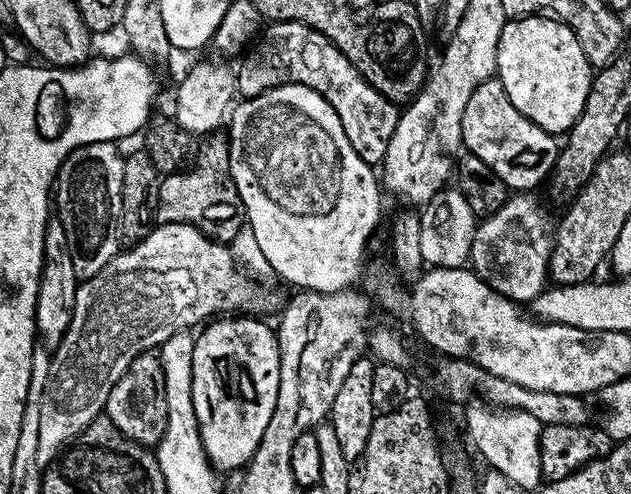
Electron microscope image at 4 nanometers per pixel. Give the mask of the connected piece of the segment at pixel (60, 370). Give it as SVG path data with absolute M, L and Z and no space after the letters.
M165 222L156 225L154 228L156 230L149 231L132 250L124 249L122 252L116 254L114 258L111 258L109 264L105 264L105 268L101 268L101 272L97 272L97 276L82 279L79 283L79 287L75 293L73 316L69 320L69 328L63 333L61 344L54 347L53 353L51 354L49 372L47 373L45 388L41 396L41 420L39 421L37 439L37 464L41 468L50 466L67 449L69 443L78 438L80 432L94 418L100 417L106 411L109 392L113 392L113 384L117 384L117 380L121 380L125 368L129 368L129 364L133 364L133 360L138 354L154 351L156 348L162 346L165 340L169 340L169 336L173 336L182 330L191 330L192 328L198 327L200 324L206 323L208 320L214 319L224 312L254 312L259 316L267 316L263 314L269 313L270 310L276 309L275 311L278 311L280 309L281 301L279 302L278 296L270 294L267 290L262 290L259 286L254 286L253 283L255 282L240 269L230 249L224 243L216 242L214 238L208 238L198 228L191 226L187 222Z

